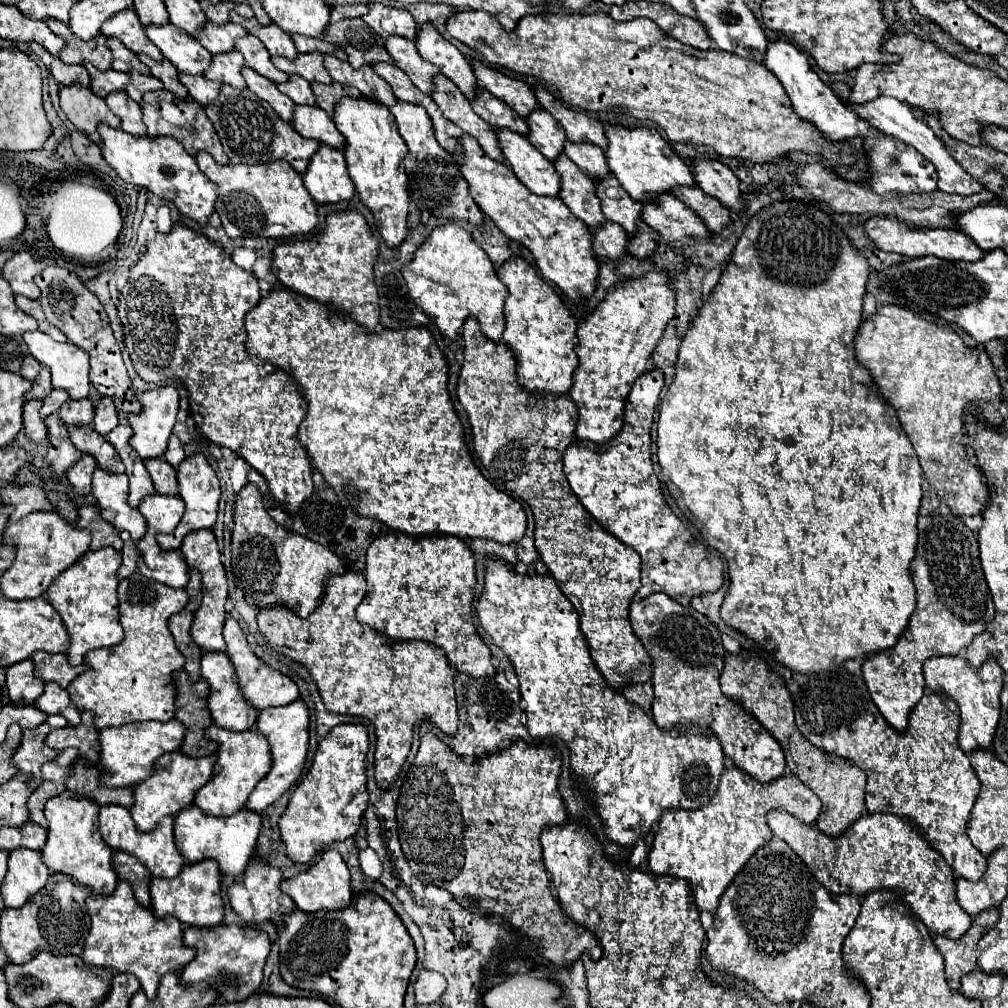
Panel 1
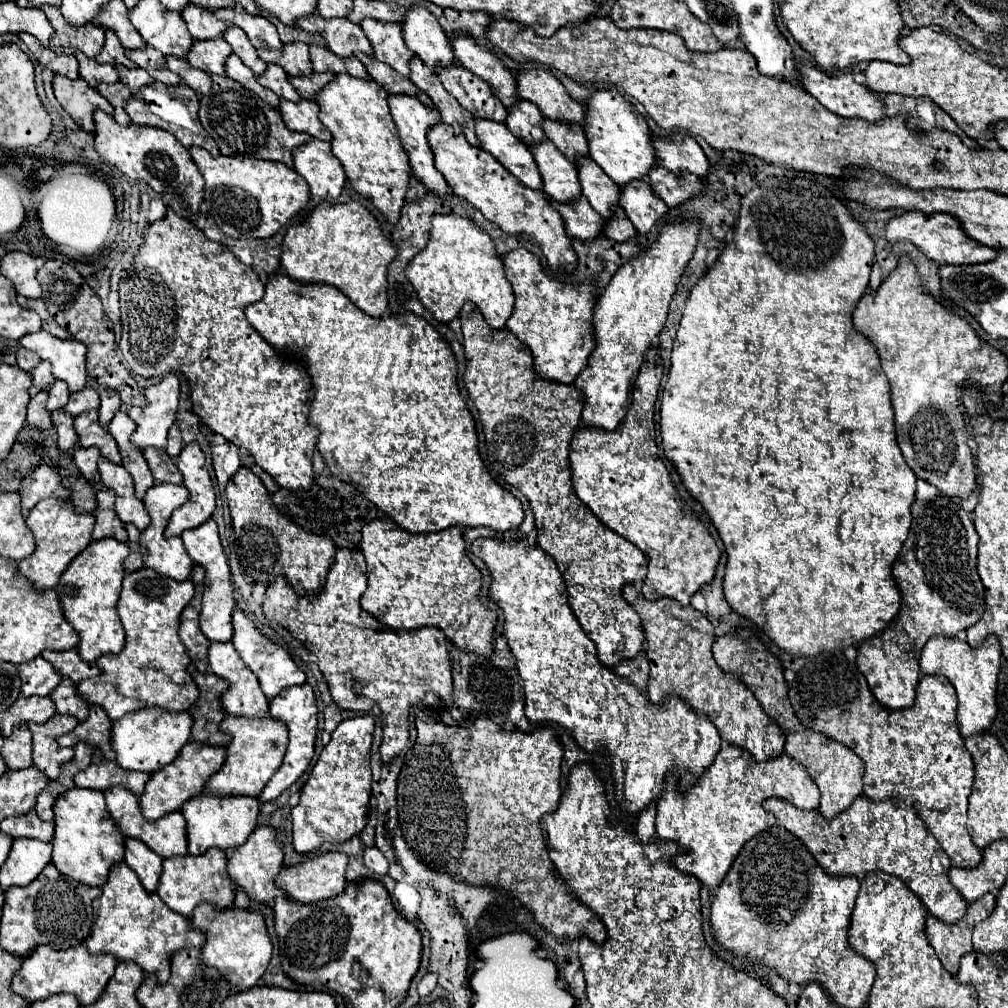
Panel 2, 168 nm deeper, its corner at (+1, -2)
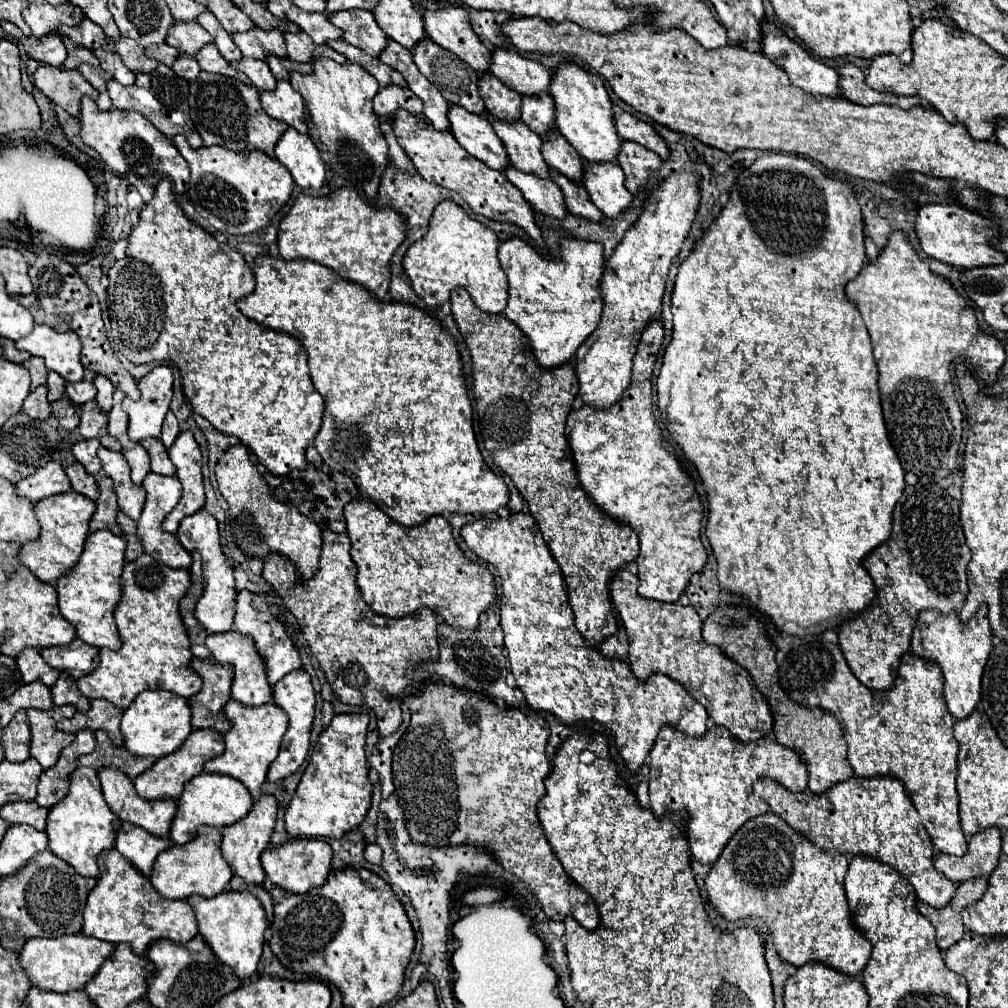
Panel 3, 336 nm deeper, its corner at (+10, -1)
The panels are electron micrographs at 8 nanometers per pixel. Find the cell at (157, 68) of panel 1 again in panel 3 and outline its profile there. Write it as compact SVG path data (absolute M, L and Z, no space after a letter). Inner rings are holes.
M120 38L118 42L114 42L116 52L120 54L122 62L132 70L132 72L142 72L142 74L152 74L158 66L158 62L154 58L148 58L144 54L144 48L134 42L132 38Z

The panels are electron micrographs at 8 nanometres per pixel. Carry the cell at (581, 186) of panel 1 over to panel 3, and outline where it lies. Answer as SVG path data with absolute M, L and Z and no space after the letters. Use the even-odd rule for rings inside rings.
M488 116L488 120L492 122L498 138L504 142L506 152L510 156L510 164L526 174L534 174L538 178L550 178L550 168L546 164L546 160L542 158L542 140L538 138L538 134L534 134L524 122L496 122Z

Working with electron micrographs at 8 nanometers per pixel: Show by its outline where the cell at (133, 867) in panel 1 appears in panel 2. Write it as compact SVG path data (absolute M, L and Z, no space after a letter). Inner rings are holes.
M127 837L125 839L125 863L137 873L143 887L149 893L155 893L161 871L163 871L161 867L163 857L155 855L155 851L149 851L149 847L143 841Z

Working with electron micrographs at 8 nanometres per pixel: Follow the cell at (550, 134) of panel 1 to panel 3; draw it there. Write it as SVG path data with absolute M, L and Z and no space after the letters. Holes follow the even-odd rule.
M480 76L478 82L480 96L486 102L486 110L494 120L508 120L516 122L520 120L520 106L522 96L510 88L506 88L496 76Z

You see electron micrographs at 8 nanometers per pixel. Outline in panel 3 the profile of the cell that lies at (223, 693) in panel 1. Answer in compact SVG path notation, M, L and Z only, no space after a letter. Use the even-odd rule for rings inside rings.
M234 630L222 632L222 634L210 634L206 638L206 648L212 652L212 660L218 664L230 664L234 668L234 680L232 680L232 700L244 704L244 706L262 706L268 704L272 698L272 688L266 680L266 670L262 670L262 658L256 654L254 644L250 640L242 638Z

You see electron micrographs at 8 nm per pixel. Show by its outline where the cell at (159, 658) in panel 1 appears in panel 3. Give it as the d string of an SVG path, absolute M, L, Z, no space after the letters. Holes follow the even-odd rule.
M142 554L124 566L120 584L122 596L114 618L122 646L116 652L102 648L98 668L78 680L78 690L90 700L104 698L122 710L144 690L168 690L182 698L198 694L202 680L190 668L190 642L178 614L178 602L190 588L188 570L168 568L148 554Z

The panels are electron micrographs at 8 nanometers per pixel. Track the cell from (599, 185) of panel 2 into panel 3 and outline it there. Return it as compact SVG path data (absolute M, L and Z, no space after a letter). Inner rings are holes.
M554 132L548 140L544 140L542 154L550 168L556 168L560 174L576 182L578 186L582 184L582 158L560 132Z

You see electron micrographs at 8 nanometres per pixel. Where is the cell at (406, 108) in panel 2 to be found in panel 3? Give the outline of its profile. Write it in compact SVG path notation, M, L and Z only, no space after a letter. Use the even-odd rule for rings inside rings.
M386 86L378 90L374 96L374 112L384 122L392 122L392 116L396 110L408 110L408 112L422 112L422 100L404 88L398 86Z

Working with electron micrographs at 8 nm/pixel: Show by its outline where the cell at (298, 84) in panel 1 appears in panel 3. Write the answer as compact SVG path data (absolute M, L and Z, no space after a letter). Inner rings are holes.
M242 58L240 62L232 62L232 66L240 72L244 72L252 84L264 92L264 90L274 90L276 86L276 78L272 76L268 64L264 60L256 60L256 58Z

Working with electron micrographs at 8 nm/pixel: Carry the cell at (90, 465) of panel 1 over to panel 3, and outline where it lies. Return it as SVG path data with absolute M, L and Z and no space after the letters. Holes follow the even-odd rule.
M82 440L82 442L76 442L72 452L76 456L76 460L86 468L86 472L90 474L96 474L100 470L100 460L96 456L96 450L100 448L100 442L98 440Z

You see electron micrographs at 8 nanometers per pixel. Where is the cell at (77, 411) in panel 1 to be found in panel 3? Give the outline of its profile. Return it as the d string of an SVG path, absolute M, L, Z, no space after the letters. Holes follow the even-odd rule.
M82 380L82 382L68 382L66 384L66 396L76 406L80 406L80 404L90 402L90 400L96 398L96 388L94 388L92 382L86 382L86 380Z

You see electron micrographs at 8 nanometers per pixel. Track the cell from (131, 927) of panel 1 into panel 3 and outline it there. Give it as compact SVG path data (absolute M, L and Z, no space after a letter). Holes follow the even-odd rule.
M114 848L106 850L98 858L100 876L94 890L88 894L84 908L82 932L106 940L110 944L128 944L134 954L144 954L156 940L170 940L186 944L198 934L196 918L186 900L164 900L152 888L146 876L142 876L124 856Z

